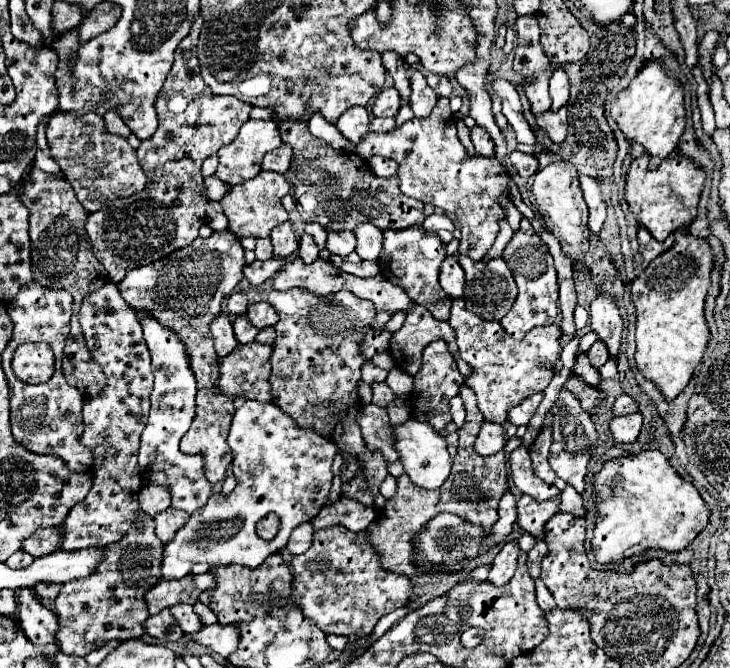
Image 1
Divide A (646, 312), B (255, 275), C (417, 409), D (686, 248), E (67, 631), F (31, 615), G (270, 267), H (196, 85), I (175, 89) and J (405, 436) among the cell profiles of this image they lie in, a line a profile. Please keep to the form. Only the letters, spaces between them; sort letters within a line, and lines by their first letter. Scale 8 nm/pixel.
A D
B G
C
E
F
H I
J

